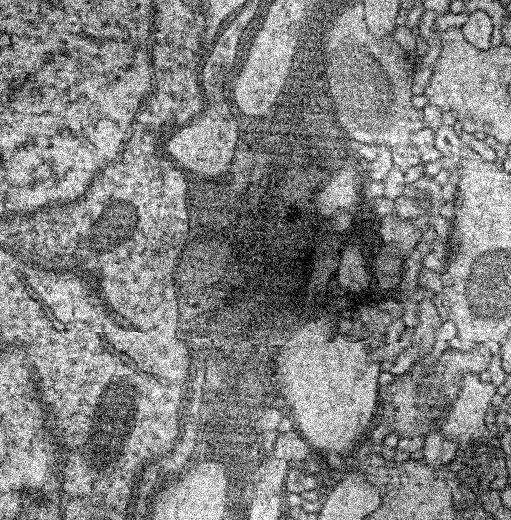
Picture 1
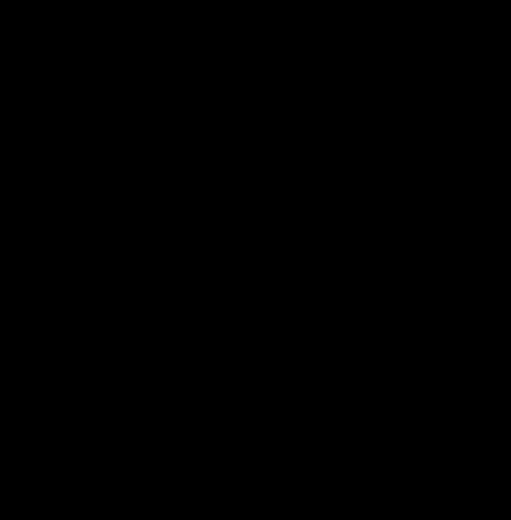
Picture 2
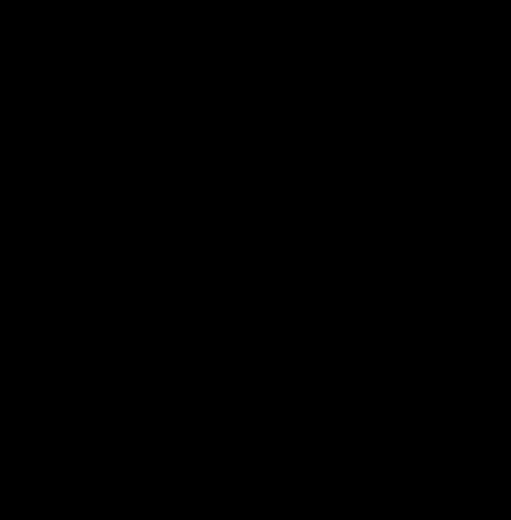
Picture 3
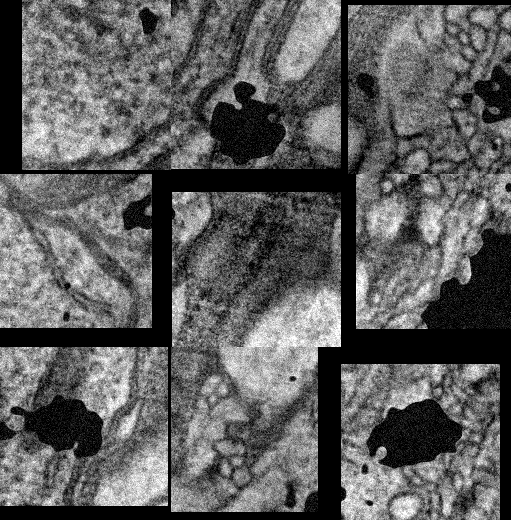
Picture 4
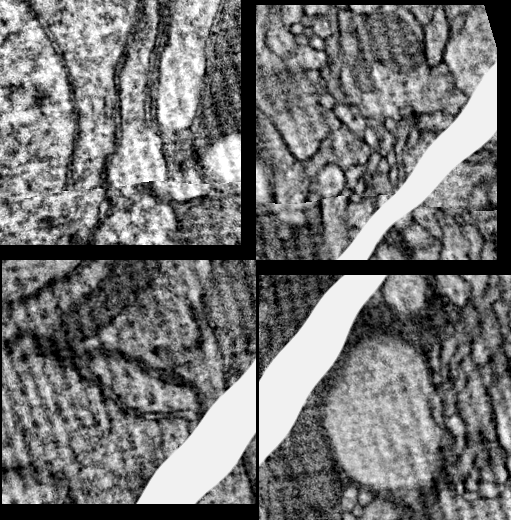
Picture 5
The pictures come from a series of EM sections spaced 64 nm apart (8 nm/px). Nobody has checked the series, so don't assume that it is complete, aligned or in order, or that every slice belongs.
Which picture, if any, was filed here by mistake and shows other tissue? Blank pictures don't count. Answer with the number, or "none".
none

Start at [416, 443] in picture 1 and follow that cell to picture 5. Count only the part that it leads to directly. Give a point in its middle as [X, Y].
[499, 474]

